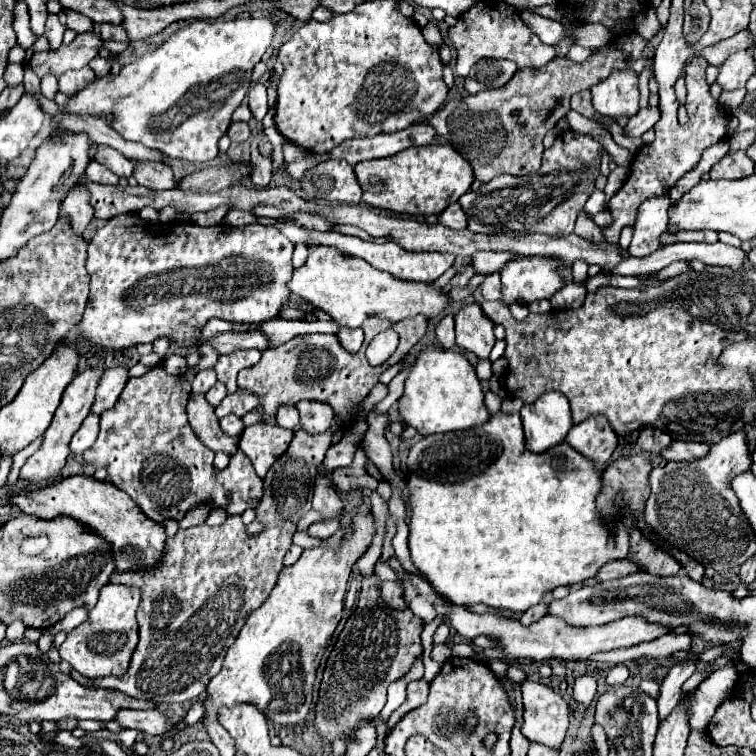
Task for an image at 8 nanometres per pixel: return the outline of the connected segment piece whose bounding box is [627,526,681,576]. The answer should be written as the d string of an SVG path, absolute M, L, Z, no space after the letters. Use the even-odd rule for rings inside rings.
M635 526L629 528L629 538L631 542L627 560L641 564L641 570L651 576L677 576L677 572L681 570L679 562L663 550L657 550L647 538L641 536L641 532Z

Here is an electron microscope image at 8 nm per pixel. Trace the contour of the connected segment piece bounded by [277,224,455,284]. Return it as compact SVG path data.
M277 224L277 228L293 242L293 244L307 244L307 246L335 246L339 248L341 252L345 254L351 254L351 256L359 256L363 260L367 260L373 268L379 268L383 272L389 272L391 276L397 276L399 280L417 280L417 282L433 282L437 280L447 268L453 266L453 260L455 256L453 254L441 254L441 252L407 252L403 250L397 242L389 240L389 236L385 238L373 238L373 240L363 240L363 238L357 238L357 236L345 236L341 232L315 232L315 230L305 230L305 228L299 228L299 226L283 226L283 224Z

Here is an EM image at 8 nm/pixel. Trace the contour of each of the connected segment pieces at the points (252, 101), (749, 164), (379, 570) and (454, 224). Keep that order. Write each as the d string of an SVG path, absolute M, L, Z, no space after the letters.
M259 82L259 84L255 84L251 88L251 92L249 92L249 108L251 108L255 119L261 122L269 110L267 87L265 84Z
M729 150L709 172L709 176L713 180L719 180L719 178L727 178L727 180L739 180L739 178L745 178L749 174L753 174L753 166L755 162L749 160L745 156L745 152L733 152Z
M378 561L374 567L375 573L382 581L395 581L398 580L398 575L387 563Z
M449 204L439 216L437 216L439 224L447 226L447 228L453 228L453 230L463 230L467 228L467 216L463 214L461 206L459 204Z

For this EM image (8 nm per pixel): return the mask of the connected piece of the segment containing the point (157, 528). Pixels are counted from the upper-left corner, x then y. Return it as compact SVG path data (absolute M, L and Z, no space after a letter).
M71 476L57 482L51 488L15 494L11 496L11 502L17 504L25 514L43 520L53 520L57 516L71 516L77 522L85 524L93 534L101 536L111 544L117 572L151 570L163 558L167 548L165 528L155 520L149 520L141 512L141 508L137 508L137 504L111 482L99 482L89 476Z

